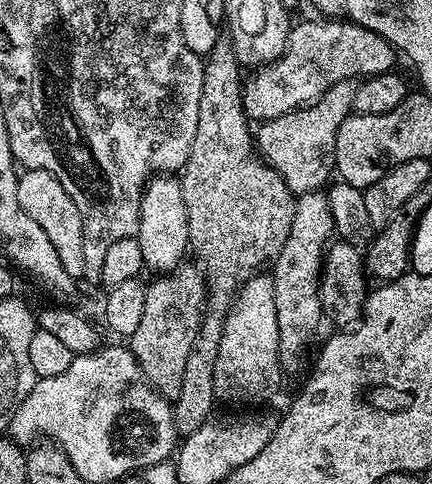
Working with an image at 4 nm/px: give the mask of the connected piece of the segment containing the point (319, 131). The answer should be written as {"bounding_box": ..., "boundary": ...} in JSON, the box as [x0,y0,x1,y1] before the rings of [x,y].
{"bounding_box":[257,78,359,194],"boundary":[[[354,78],[343,80],[315,102],[258,127],[257,150],[263,153],[262,161],[285,180],[292,194],[314,194],[328,185],[327,177],[332,177],[335,165],[337,132],[348,114],[352,113],[353,96],[357,96],[358,87],[359,82]]]}

